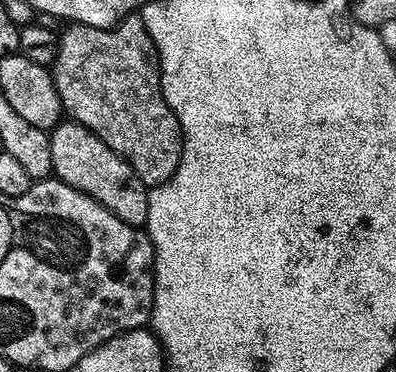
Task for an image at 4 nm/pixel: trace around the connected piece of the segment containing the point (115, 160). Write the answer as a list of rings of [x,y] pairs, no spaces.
[[[75,121],[57,123],[50,132],[50,157],[55,178],[78,189],[132,227],[143,228],[147,224],[149,188],[136,176],[132,166],[93,131]]]

